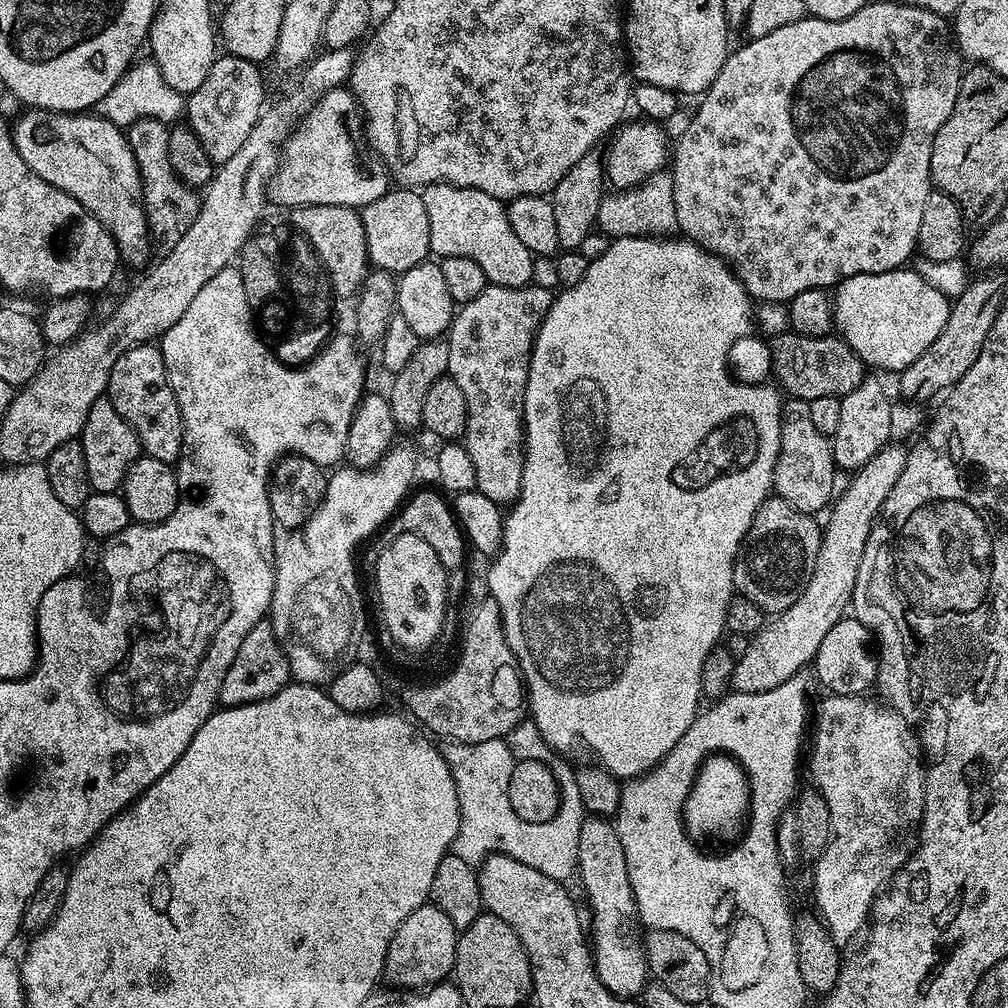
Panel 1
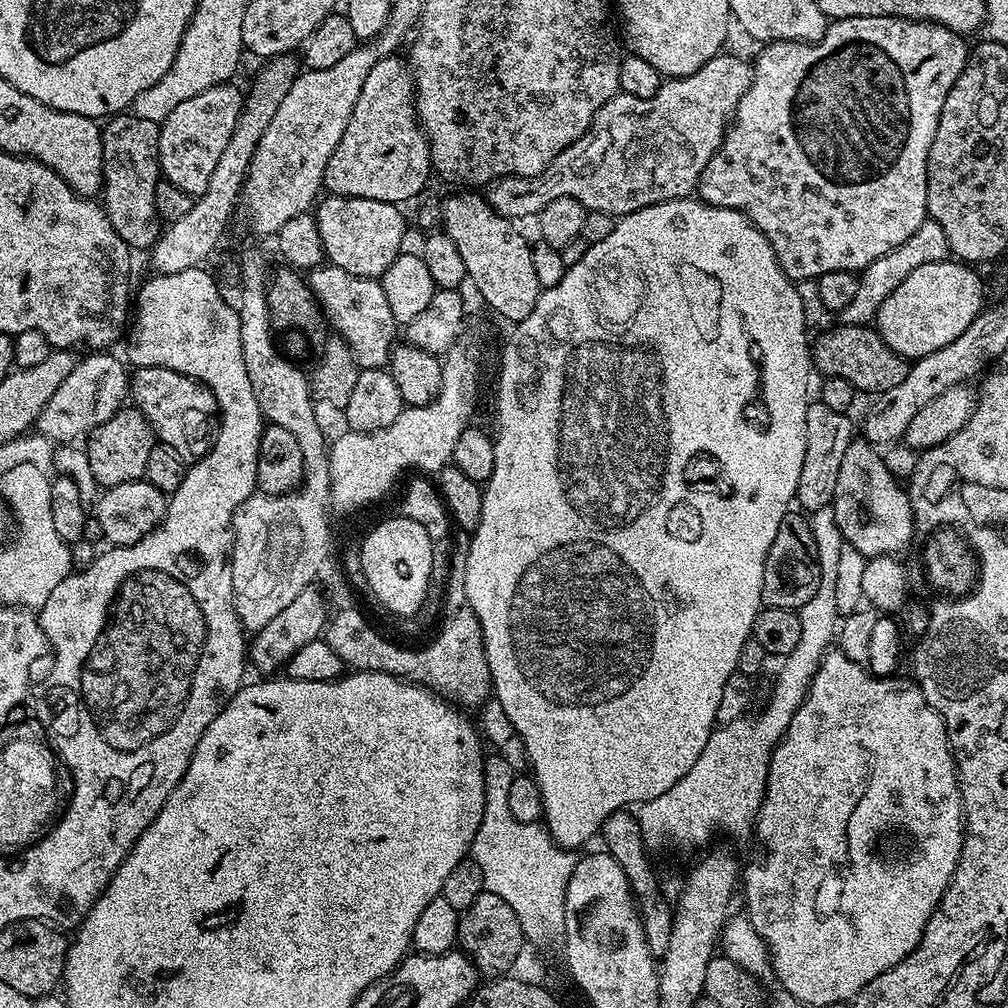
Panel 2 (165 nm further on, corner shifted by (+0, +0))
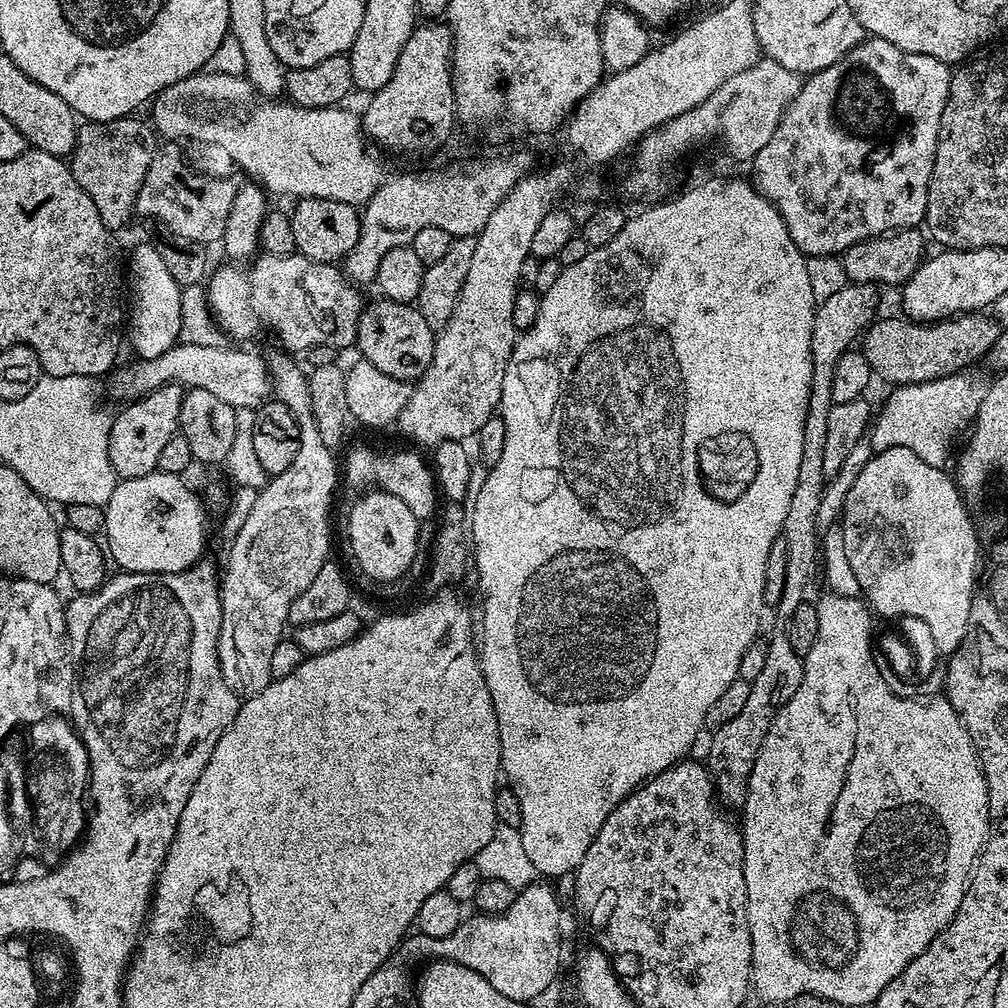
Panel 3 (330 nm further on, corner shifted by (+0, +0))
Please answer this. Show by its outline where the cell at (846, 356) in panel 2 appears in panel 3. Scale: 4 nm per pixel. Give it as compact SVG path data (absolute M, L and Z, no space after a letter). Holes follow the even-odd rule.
M983 311L961 312L958 316L949 316L946 320L934 320L930 324L921 324L897 316L888 316L885 320L873 319L862 333L862 351L866 362L870 362L873 377L880 379L881 376L888 386L925 384L934 382L938 378L952 376L956 372L964 372L971 364L976 364L979 360L983 361L987 357L1001 330L1001 325Z

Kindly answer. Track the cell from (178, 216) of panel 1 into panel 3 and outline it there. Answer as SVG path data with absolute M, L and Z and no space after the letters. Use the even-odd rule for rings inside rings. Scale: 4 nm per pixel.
M135 115L121 120L84 122L76 129L76 148L70 157L70 167L78 186L86 190L90 202L98 206L98 214L109 230L124 228L136 212L138 190L148 173L157 151L157 133L147 119L136 120Z

